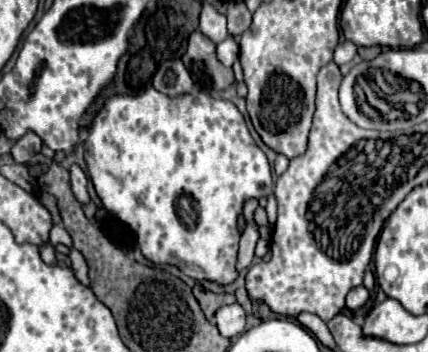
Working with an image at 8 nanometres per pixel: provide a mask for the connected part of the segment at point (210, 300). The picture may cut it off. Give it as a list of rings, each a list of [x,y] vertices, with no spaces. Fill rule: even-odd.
[[[196,285],[194,287],[194,295],[206,315],[208,321],[214,321],[214,313],[222,307],[222,305],[230,305],[236,301],[234,293],[212,293],[212,291],[206,291],[202,285]]]

